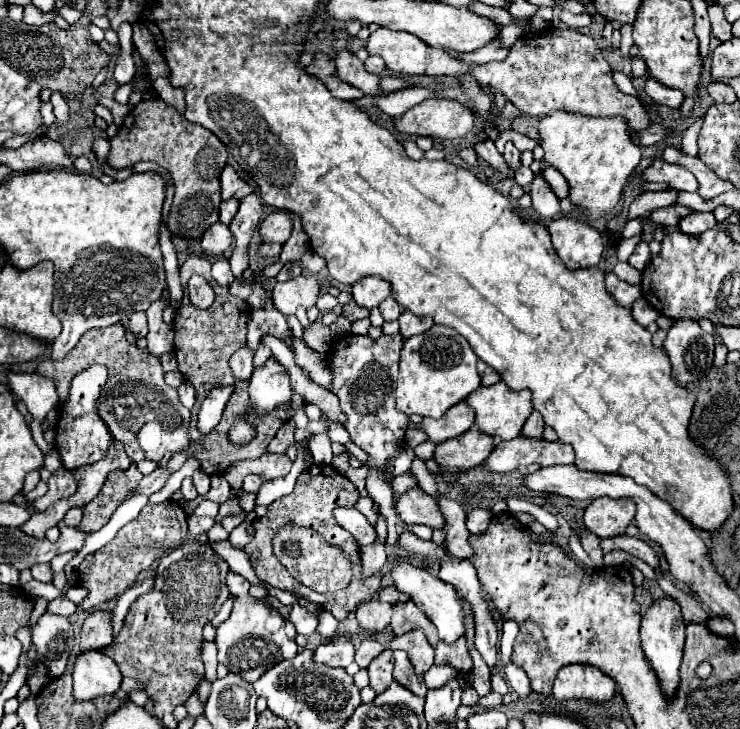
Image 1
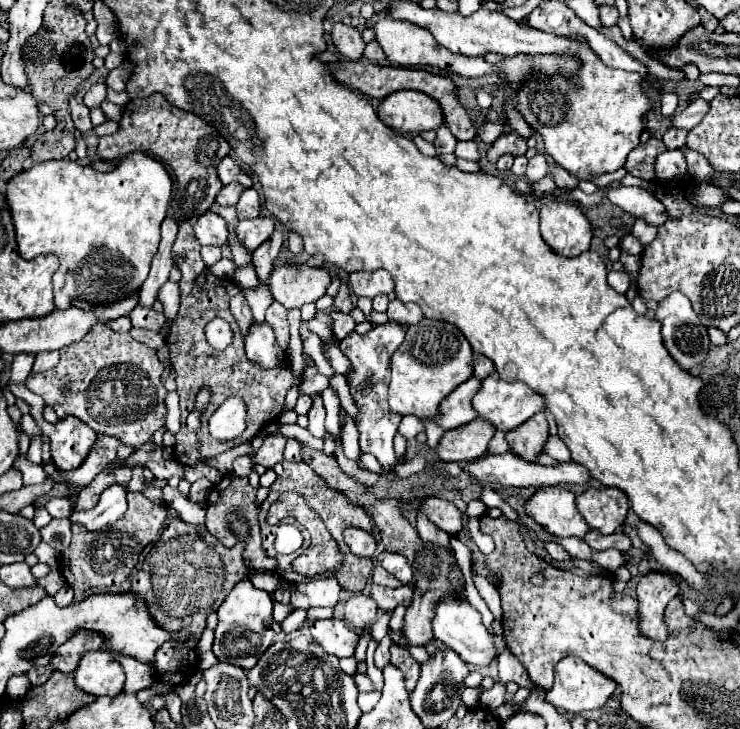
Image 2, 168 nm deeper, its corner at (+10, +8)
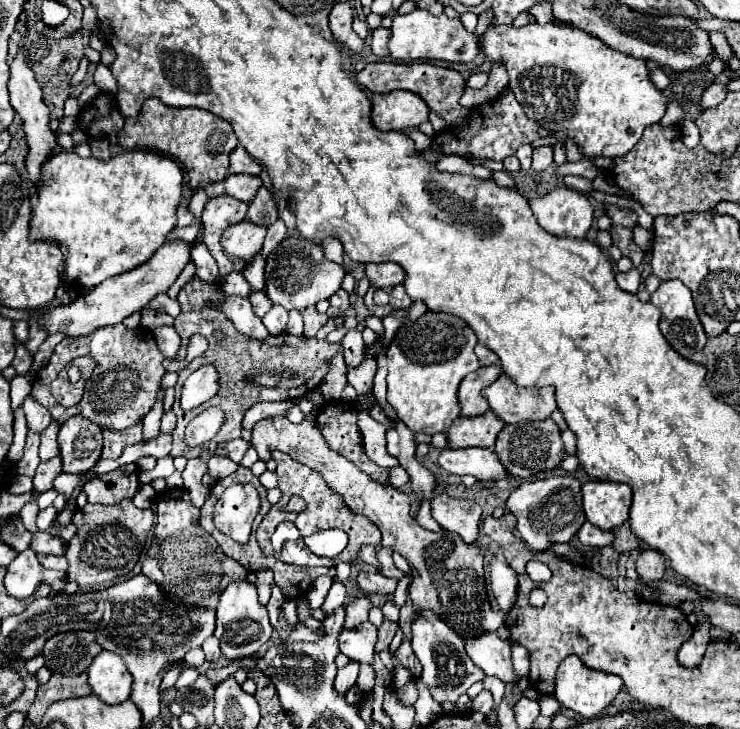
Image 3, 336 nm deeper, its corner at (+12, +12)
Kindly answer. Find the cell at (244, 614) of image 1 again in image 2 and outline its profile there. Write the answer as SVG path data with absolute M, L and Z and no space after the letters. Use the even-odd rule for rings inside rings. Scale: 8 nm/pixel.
M240 580L226 600L218 608L218 626L216 626L216 638L212 652L220 662L228 662L234 666L240 666L244 670L254 668L254 664L260 660L262 652L270 648L274 642L274 630L272 630L272 598L268 592L252 586L250 580Z

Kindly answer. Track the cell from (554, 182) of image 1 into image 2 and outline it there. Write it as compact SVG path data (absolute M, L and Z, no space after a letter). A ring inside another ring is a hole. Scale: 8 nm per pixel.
M552 166L552 178L554 178L554 182L556 182L558 188L576 188L578 186L578 178L574 178L572 174L568 174L560 166Z

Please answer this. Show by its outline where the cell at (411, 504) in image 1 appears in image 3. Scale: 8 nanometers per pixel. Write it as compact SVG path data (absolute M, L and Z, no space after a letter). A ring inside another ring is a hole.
M448 494L436 496L432 502L432 518L448 532L456 532L464 542L472 544L480 532L482 508L472 500L456 500Z

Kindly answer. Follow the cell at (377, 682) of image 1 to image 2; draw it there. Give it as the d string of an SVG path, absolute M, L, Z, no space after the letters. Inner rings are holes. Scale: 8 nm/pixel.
M384 636L380 642L378 642L378 648L376 648L376 654L374 654L374 664L376 668L384 668L388 662L390 662L390 644L392 640L388 636Z

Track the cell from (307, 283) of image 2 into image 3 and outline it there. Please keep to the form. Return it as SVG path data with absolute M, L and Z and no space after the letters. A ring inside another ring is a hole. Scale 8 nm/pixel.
M292 234L286 240L282 240L272 254L268 254L266 274L266 296L274 304L284 306L286 310L304 310L320 300L328 300L336 290L340 290L346 270L344 266L326 260L320 244L312 244L310 240Z

